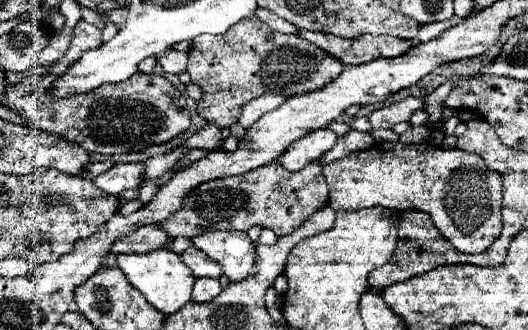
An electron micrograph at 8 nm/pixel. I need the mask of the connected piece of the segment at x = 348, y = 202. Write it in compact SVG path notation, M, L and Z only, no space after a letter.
M379 142L367 150L351 152L323 168L329 186L329 204L333 210L361 210L361 208L393 208L393 210L421 210L427 212L441 234L459 250L467 254L485 252L501 234L501 174L487 170L485 162L471 152L443 150L429 144L401 144Z

